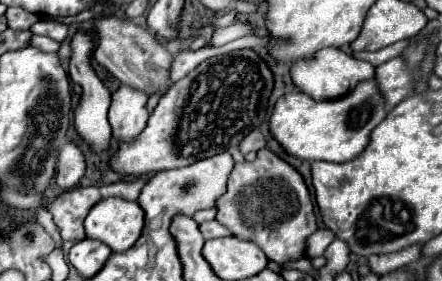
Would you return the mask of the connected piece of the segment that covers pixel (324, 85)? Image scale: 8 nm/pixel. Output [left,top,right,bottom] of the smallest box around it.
[291,48,375,100]

